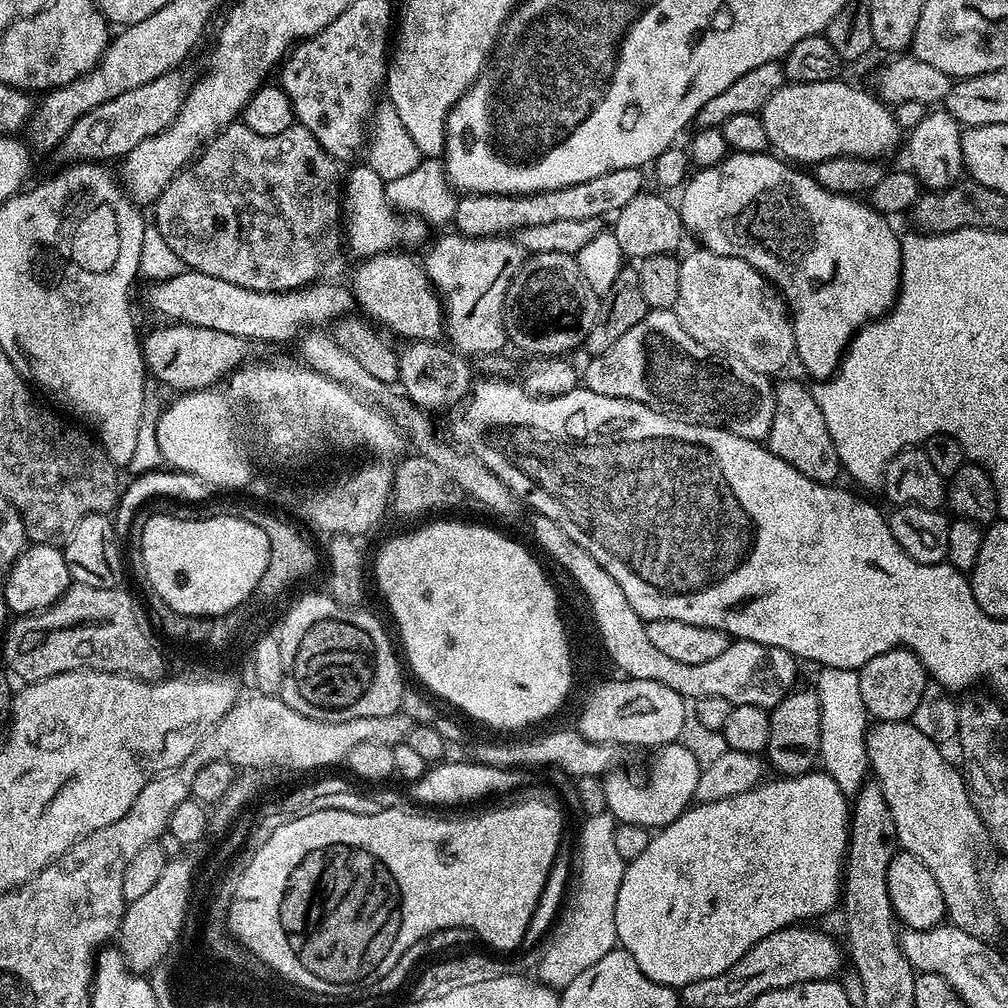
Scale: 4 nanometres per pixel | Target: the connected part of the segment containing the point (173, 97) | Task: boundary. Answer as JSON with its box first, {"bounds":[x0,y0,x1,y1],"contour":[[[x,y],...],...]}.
{"bounds":[58,70,189,162],"contour":[[[177,70],[154,78],[154,82],[146,82],[146,86],[126,90],[126,94],[118,94],[118,98],[102,102],[102,106],[94,106],[90,114],[82,114],[82,118],[74,122],[70,134],[66,134],[59,146],[58,156],[64,162],[112,162],[130,154],[138,142],[146,142],[146,138],[165,132],[172,125],[184,105],[189,87],[187,74]]]}

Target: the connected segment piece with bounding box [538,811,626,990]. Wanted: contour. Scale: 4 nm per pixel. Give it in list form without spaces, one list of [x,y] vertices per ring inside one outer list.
[[[609,811],[589,816],[583,822],[585,824],[580,828],[580,853],[576,856],[576,881],[573,882],[572,889],[568,892],[564,913],[557,918],[556,929],[553,930],[548,945],[543,945],[538,965],[540,983],[557,990],[570,986],[570,982],[574,982],[574,978],[578,978],[578,974],[582,974],[582,970],[594,966],[594,962],[598,962],[598,958],[606,958],[606,954],[610,954],[618,944],[616,907],[618,906],[618,890],[622,886],[626,867],[622,854],[618,854],[618,850],[614,847],[614,834],[618,822]]]

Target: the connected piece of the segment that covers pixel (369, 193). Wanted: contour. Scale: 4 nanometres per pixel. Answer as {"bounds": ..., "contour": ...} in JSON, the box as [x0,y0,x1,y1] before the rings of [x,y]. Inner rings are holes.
{"bounds":[342,166,429,258],"contour":[[[367,166],[354,169],[349,176],[347,173],[343,181],[342,232],[346,237],[346,248],[349,248],[356,258],[391,252],[404,246],[400,244],[423,245],[429,239],[429,225],[417,215],[405,214],[394,208],[385,196],[385,185],[386,181]]]}

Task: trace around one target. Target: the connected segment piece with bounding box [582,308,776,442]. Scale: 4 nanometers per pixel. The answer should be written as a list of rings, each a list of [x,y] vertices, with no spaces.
[[[653,308],[637,322],[632,329],[626,330],[610,350],[601,356],[593,356],[589,364],[582,368],[583,387],[594,390],[594,394],[621,396],[627,400],[637,400],[651,408],[671,410],[681,417],[709,424],[715,428],[725,428],[747,440],[767,441],[776,409],[776,390],[773,381],[760,372],[750,370],[742,358],[727,354],[717,354],[707,344],[700,344],[678,322],[671,308]]]

